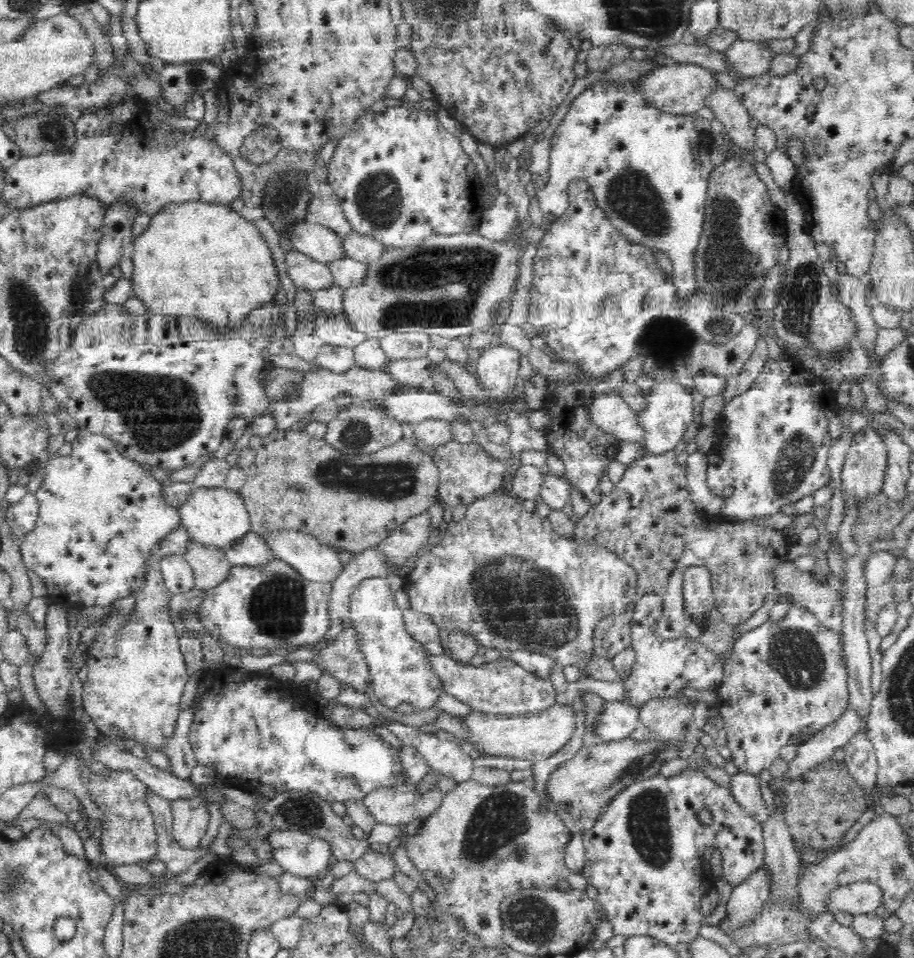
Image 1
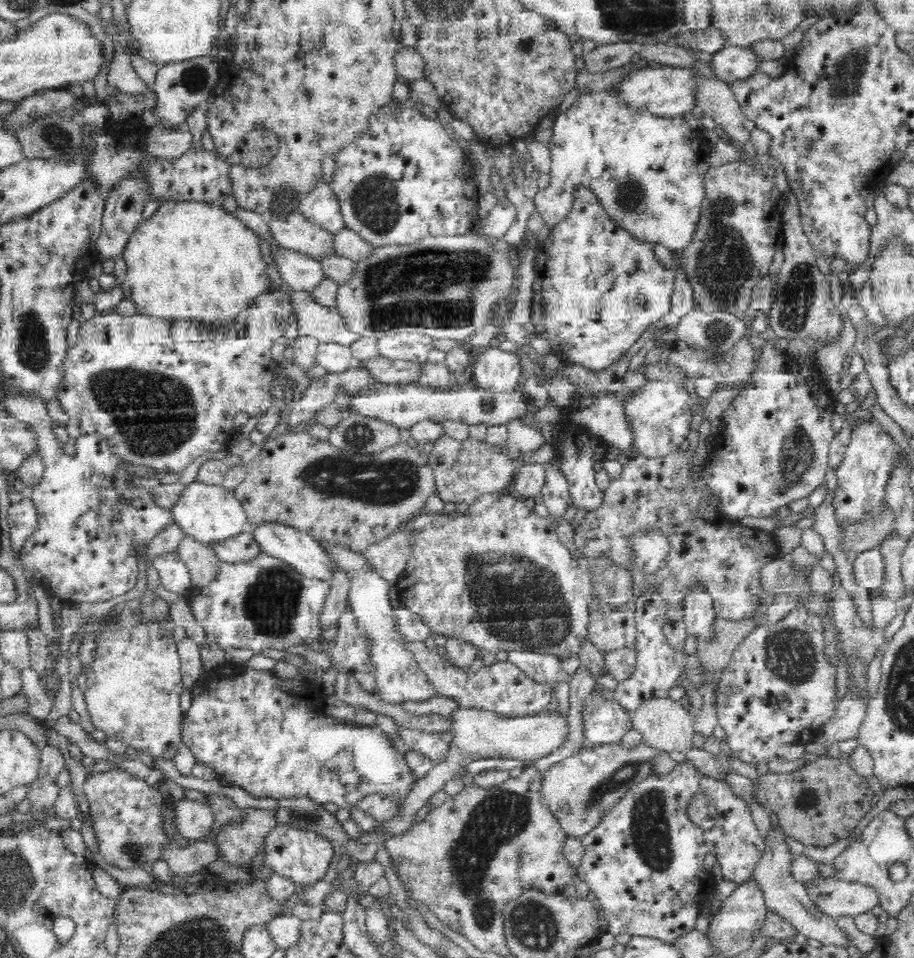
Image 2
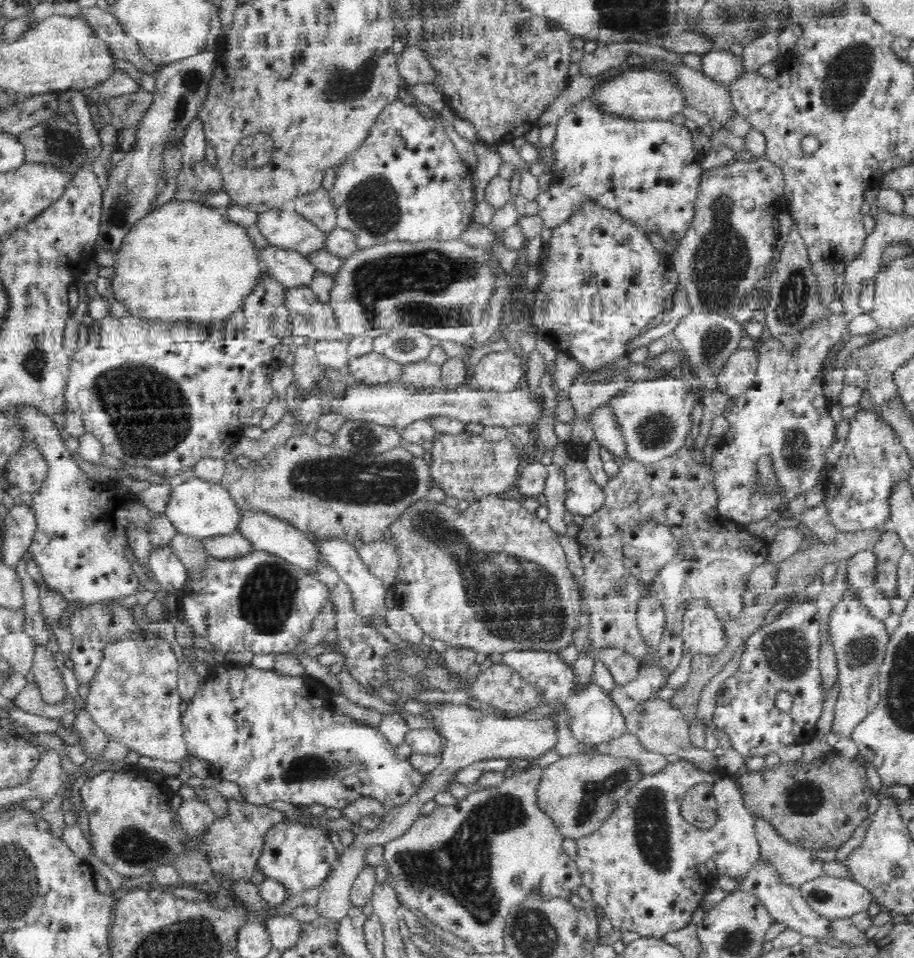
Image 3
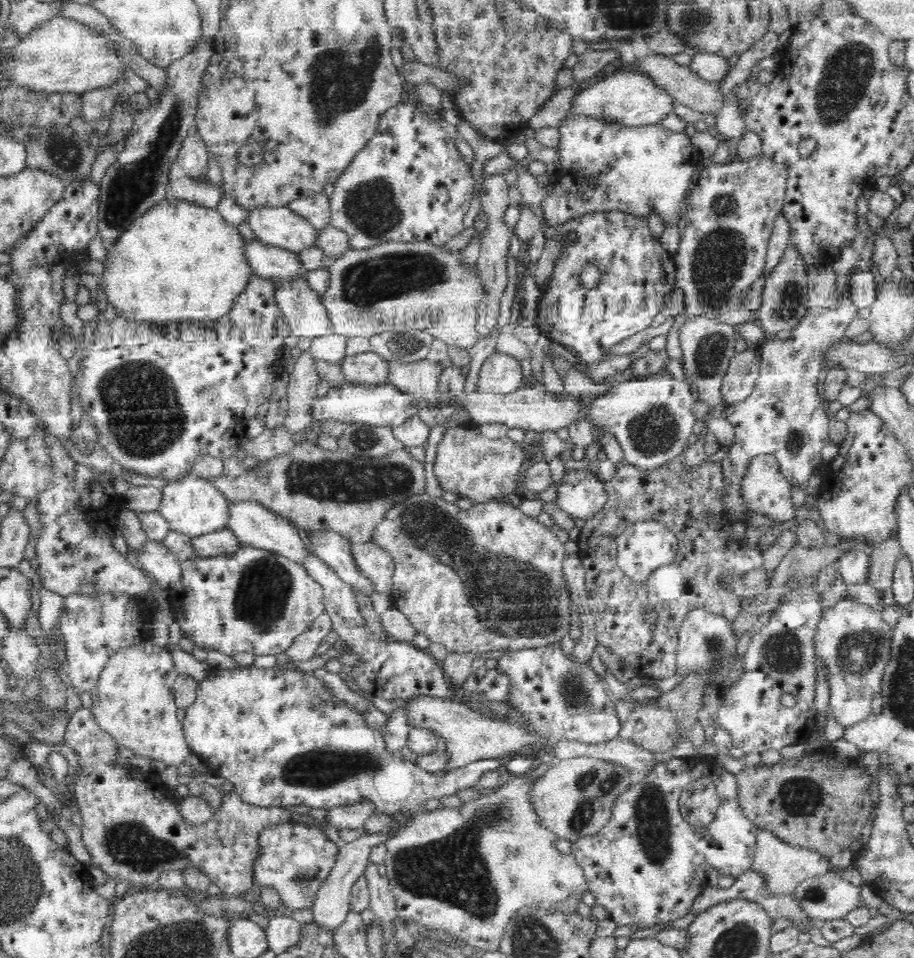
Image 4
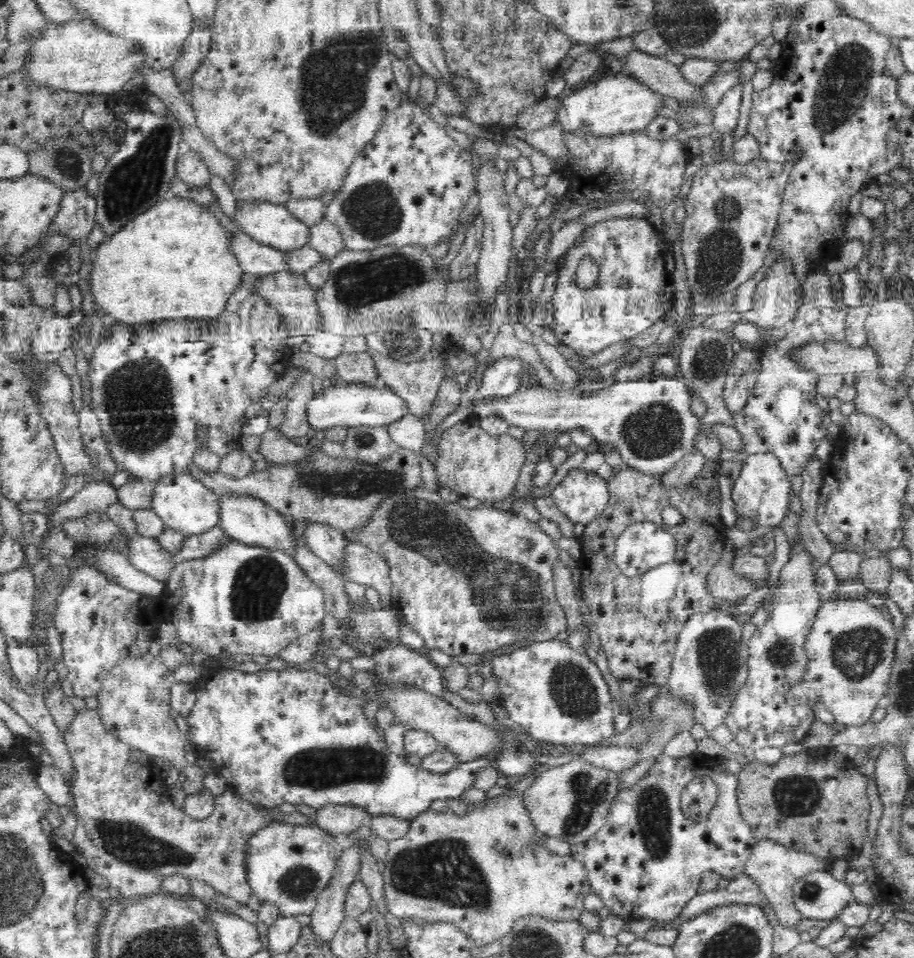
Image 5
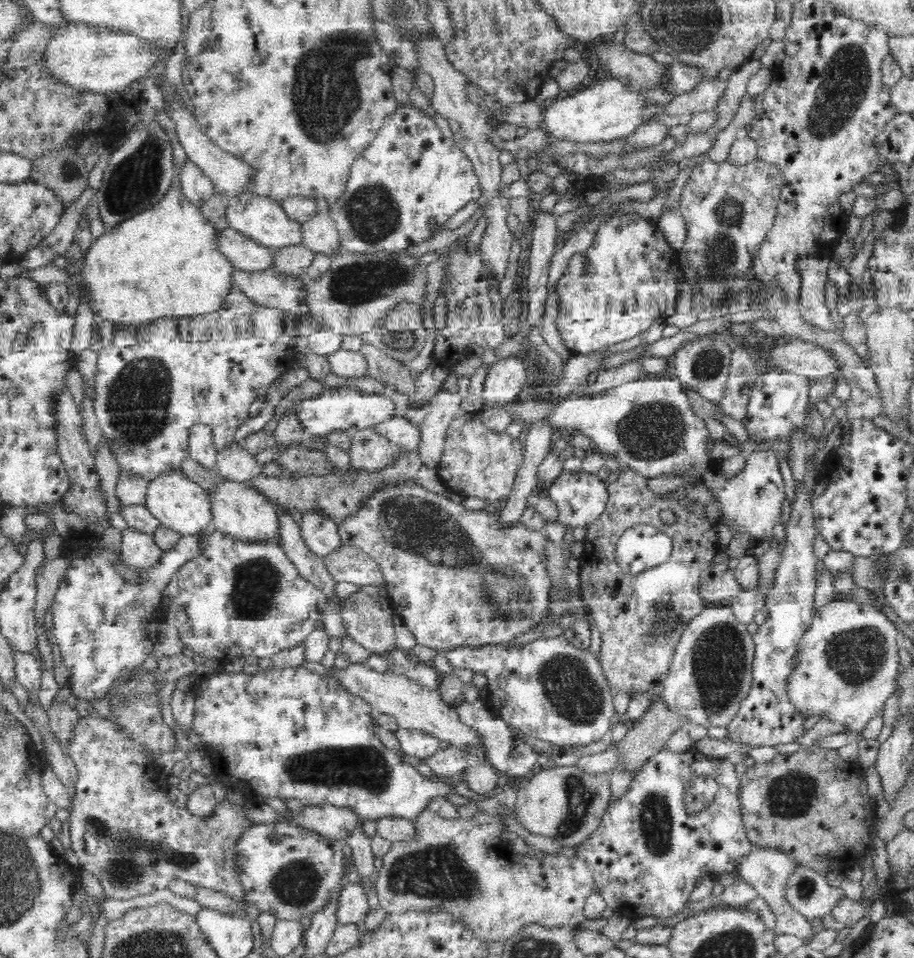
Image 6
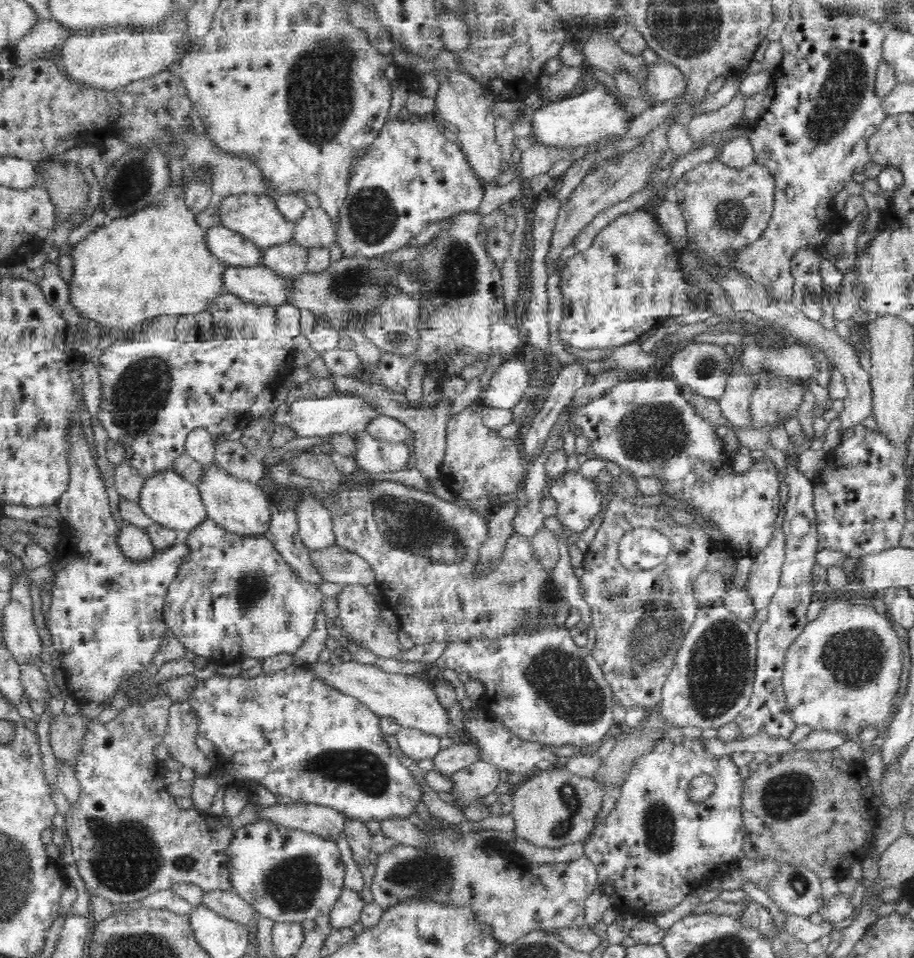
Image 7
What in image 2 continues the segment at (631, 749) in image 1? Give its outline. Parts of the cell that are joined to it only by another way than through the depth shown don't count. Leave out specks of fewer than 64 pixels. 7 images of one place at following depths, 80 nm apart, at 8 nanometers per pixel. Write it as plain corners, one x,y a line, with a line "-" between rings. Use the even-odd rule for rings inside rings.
644,740
632,747
620,742
595,746
585,745
576,754
555,764
544,774
541,787
543,804
556,815
560,825
569,837
582,838
602,820
602,817
615,805
617,800
620,800
620,797
628,792
631,784
637,784
642,780
646,780
648,776
656,775
654,760
660,754
662,754
662,750
649,745

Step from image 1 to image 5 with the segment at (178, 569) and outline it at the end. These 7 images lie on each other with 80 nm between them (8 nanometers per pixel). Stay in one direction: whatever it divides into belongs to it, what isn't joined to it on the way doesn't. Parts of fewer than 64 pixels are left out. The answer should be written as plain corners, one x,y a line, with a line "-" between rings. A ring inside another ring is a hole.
140,536
128,540
129,562
160,583
168,583
175,574
177,563
156,539

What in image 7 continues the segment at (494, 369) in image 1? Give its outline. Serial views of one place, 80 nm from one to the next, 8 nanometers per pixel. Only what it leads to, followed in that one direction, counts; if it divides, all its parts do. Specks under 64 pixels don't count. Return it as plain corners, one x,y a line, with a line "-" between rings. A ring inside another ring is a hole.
520,355
507,357
491,377
482,404
512,410
530,389
528,368

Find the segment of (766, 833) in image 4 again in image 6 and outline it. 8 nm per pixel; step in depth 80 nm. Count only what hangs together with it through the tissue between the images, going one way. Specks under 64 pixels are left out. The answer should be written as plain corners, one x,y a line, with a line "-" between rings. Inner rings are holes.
760,847
753,850
746,858
744,862
740,864
739,874
742,878
752,885
761,898
763,898
774,912
777,923
776,932
785,932
788,934
796,935
802,940
810,940
816,933
822,930
822,925
818,927
818,930
810,924
810,920
803,914
796,911
788,897
786,897
786,890
788,888
788,880
792,878
792,874
802,868
802,863
790,853
784,852
784,849
772,848
772,847

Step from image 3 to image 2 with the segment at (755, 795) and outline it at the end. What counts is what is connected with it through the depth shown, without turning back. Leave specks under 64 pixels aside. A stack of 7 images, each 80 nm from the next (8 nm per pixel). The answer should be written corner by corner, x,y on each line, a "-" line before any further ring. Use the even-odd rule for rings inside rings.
818,757
791,773
772,773
768,771
768,773
755,779
755,786
756,799
762,802
768,812
776,814
778,823
782,825
788,836
806,846
811,844
820,848
830,846
830,844
850,836
860,819
870,812
873,798
868,780
854,772
849,759
846,757

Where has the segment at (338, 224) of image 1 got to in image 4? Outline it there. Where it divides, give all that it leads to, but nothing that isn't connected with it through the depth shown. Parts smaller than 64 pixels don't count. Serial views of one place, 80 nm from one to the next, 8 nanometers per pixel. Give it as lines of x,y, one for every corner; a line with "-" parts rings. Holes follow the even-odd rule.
324,190
310,196
296,198
296,200
289,202
288,207
296,214
304,217
304,219
318,230
332,225
330,199
328,199

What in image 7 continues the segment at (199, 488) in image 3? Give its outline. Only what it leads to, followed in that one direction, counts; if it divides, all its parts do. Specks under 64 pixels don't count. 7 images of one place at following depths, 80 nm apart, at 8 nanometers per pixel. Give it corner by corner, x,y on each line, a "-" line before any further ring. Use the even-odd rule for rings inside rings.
174,469
158,472
152,475
152,478
146,479
146,484
140,494
139,504
146,515
150,516
155,523
162,524
165,528
174,530
178,534
187,535
196,531
209,518
203,502
203,494
200,493
198,485
184,479

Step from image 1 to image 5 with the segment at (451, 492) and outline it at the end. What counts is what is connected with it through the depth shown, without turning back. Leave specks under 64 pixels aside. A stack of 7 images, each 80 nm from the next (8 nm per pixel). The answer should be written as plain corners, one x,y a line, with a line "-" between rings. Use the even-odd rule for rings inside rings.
473,413
466,420
445,429
436,447
436,458
432,462
439,486
450,488
461,497
472,496
480,505
492,505
510,496
526,461
526,447
521,441
507,432
497,437
486,434

